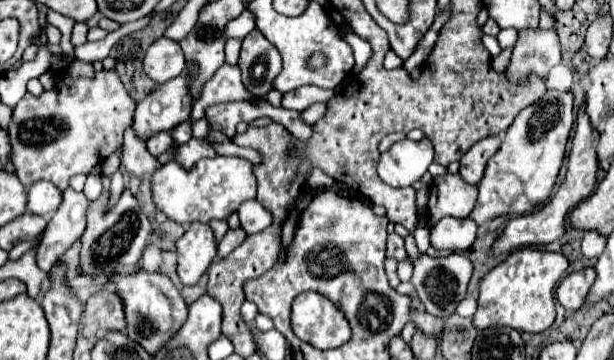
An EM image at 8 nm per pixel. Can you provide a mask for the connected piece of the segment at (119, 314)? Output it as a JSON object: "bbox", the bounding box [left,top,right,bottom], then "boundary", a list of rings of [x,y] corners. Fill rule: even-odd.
{"bbox":[82,289,126,337],"boundary":[[[102,289],[92,295],[86,303],[82,333],[86,337],[94,337],[100,331],[124,331],[126,319],[122,309],[122,299],[118,293]]]}

